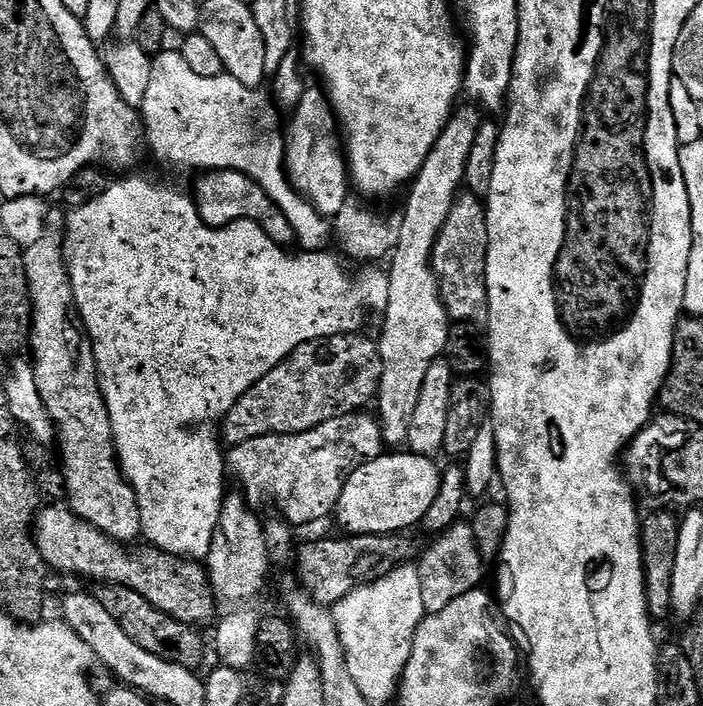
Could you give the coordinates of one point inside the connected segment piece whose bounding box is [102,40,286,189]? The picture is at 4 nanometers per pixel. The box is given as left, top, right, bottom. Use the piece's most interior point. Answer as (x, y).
(213, 124)

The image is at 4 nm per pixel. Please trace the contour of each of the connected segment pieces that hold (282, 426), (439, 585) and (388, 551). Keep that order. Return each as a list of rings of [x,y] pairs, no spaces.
[[[343,332],[298,346],[230,406],[218,428],[223,443],[235,446],[250,438],[298,434],[330,418],[367,409],[380,390],[382,358],[379,343],[364,335]]]
[[[457,522],[435,537],[436,540],[423,552],[418,560],[422,578],[422,602],[425,613],[446,610],[454,598],[467,592],[475,592],[481,587],[486,563],[480,556],[480,547],[476,544],[471,523]]]
[[[340,534],[337,540],[312,540],[301,546],[300,553],[299,548],[295,553],[296,572],[300,575],[299,587],[307,592],[316,604],[336,604],[350,590],[377,580],[379,576],[386,575],[401,564],[409,563],[417,555],[410,537],[408,534]]]

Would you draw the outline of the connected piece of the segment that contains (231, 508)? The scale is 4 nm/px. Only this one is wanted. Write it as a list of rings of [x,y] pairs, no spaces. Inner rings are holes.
[[[232,494],[225,495],[220,510],[220,517],[216,526],[216,533],[212,539],[212,549],[206,561],[206,571],[213,592],[216,593],[216,602],[218,605],[218,623],[216,628],[216,652],[221,656],[223,667],[233,670],[245,670],[252,664],[252,659],[257,659],[256,639],[260,633],[260,621],[262,611],[256,605],[256,599],[260,596],[260,591],[264,588],[264,579],[268,576],[268,556],[270,549],[268,539],[264,533],[265,521],[259,520],[252,513],[253,505],[249,503],[243,495]]]

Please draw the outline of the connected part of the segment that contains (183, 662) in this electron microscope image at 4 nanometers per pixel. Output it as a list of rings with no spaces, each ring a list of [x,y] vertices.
[[[99,583],[93,589],[92,595],[102,604],[110,616],[122,627],[127,635],[150,654],[156,654],[164,661],[174,662],[176,665],[199,669],[204,658],[204,642],[198,634],[195,625],[182,622],[168,616],[164,611],[152,606],[137,591],[130,590],[121,584]]]

